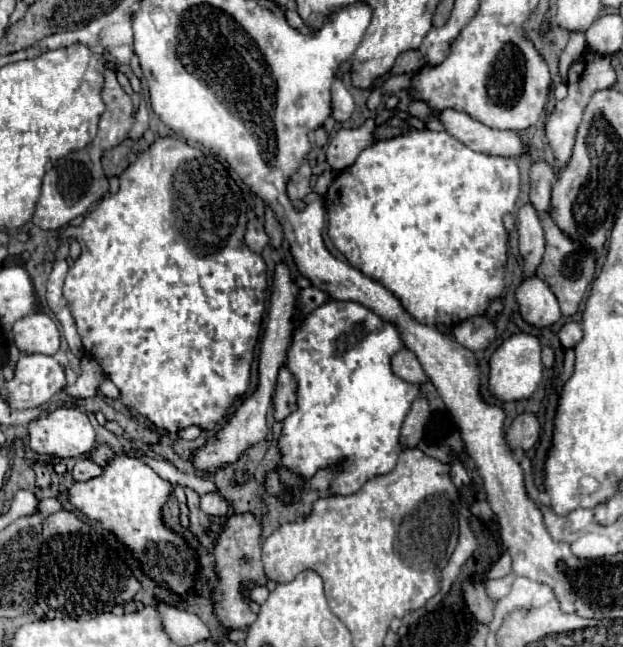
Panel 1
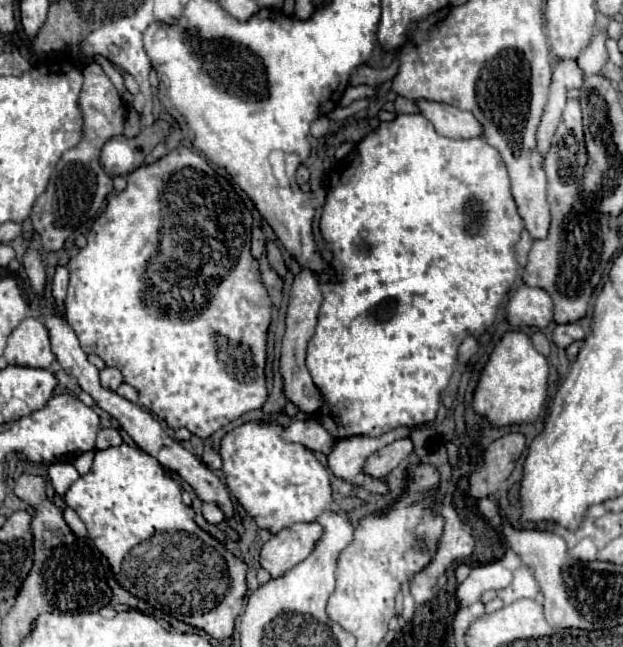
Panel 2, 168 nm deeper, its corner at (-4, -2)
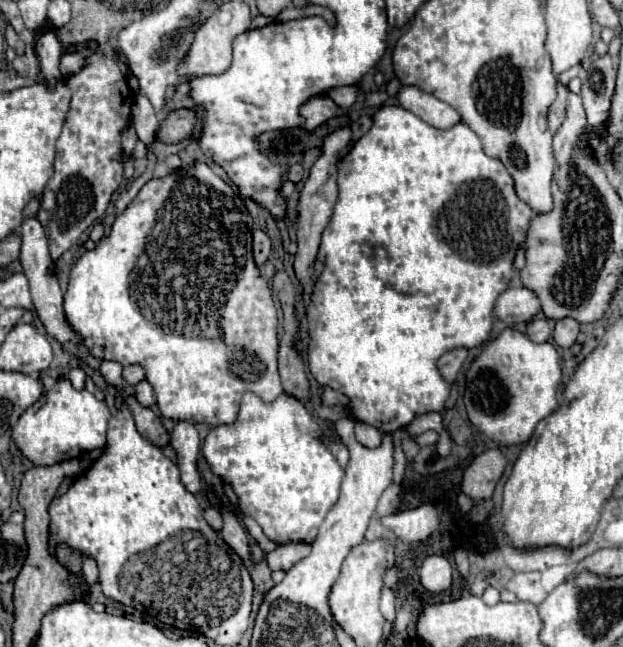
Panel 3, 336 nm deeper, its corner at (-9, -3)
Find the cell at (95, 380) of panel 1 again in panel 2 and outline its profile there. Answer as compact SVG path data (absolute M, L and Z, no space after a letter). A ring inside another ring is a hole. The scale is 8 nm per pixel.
M105 367L105 369L101 369L99 377L101 377L103 387L107 387L109 391L115 391L115 389L117 389L117 387L123 383L121 373L119 373L117 369L113 369L113 367Z

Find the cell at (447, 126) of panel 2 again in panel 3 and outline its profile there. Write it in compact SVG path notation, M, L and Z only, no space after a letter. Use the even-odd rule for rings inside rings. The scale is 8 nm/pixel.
M400 86L396 98L402 108L410 110L412 114L420 116L424 122L436 128L450 128L462 120L452 106L424 90L418 90L416 86Z

